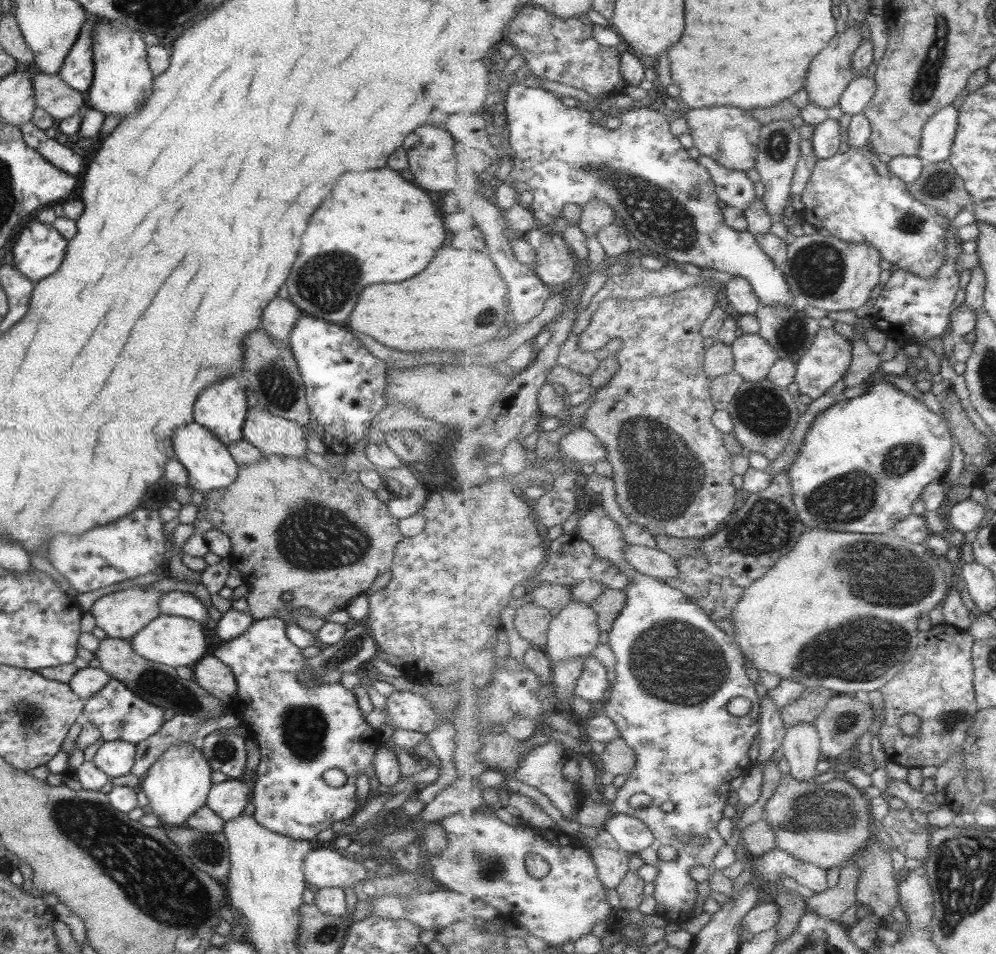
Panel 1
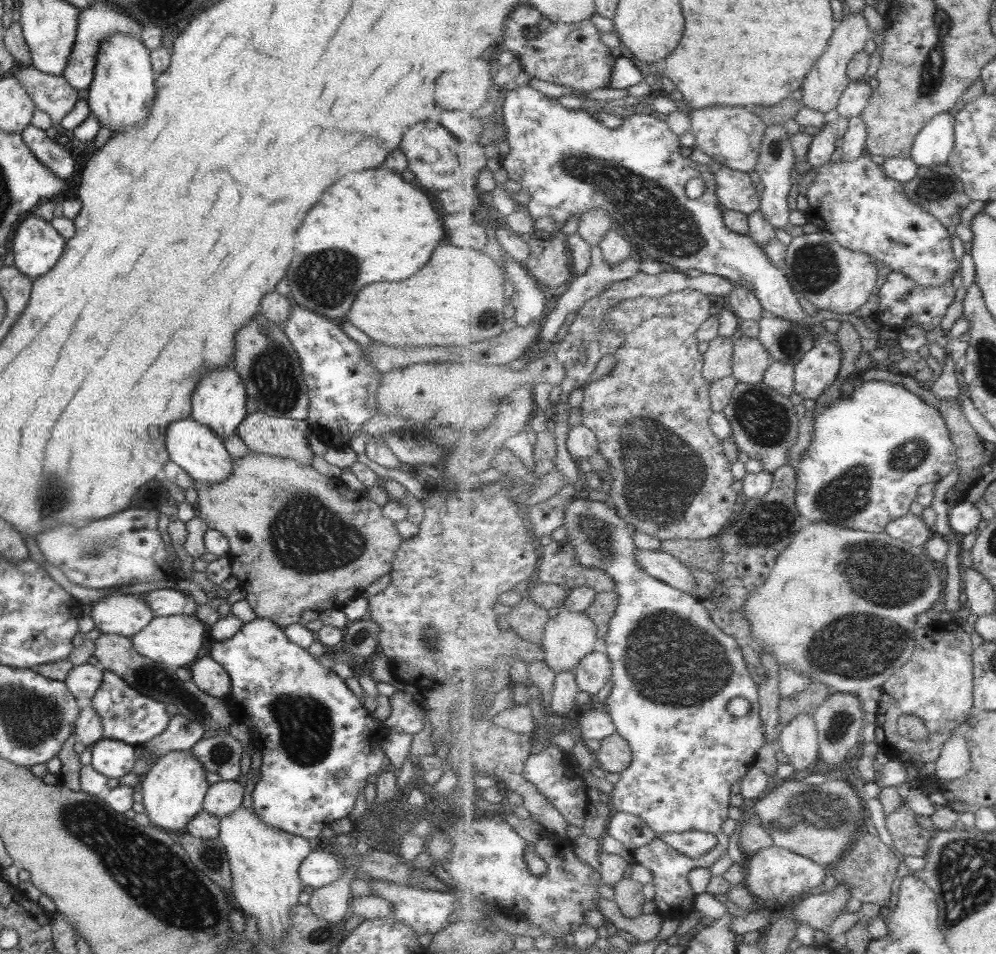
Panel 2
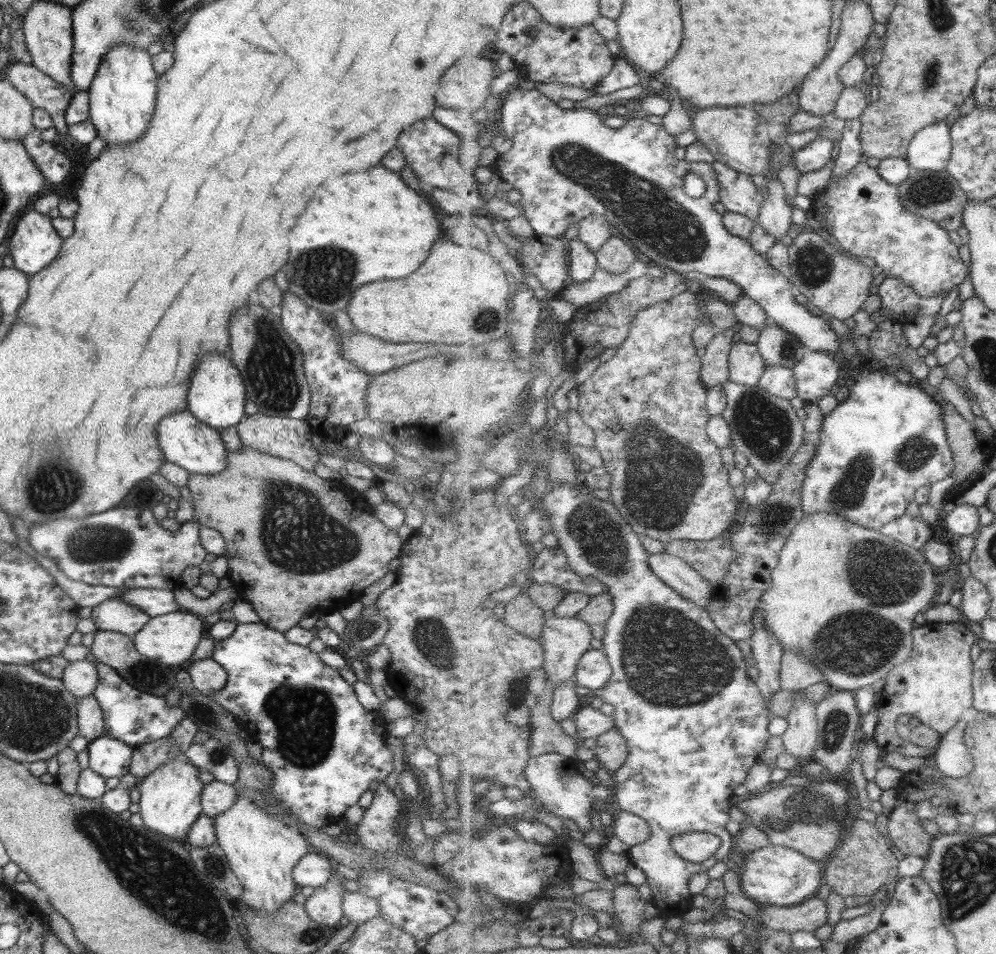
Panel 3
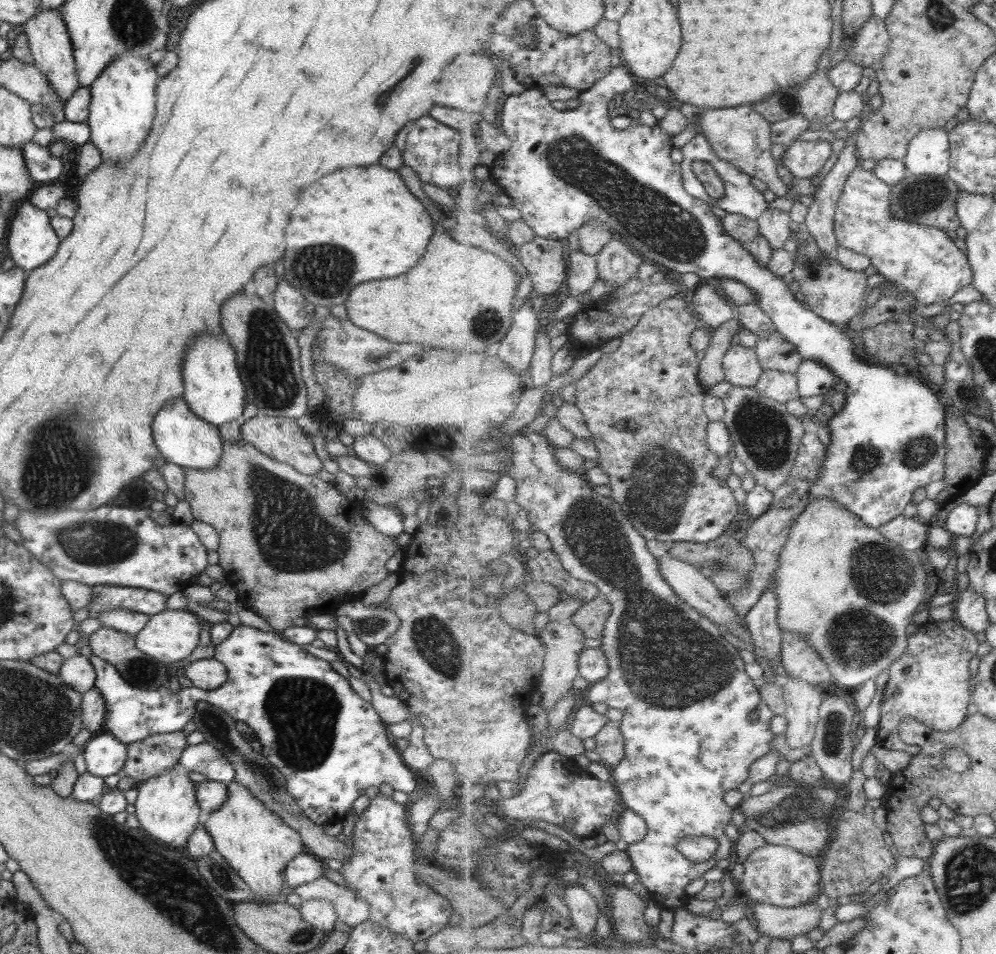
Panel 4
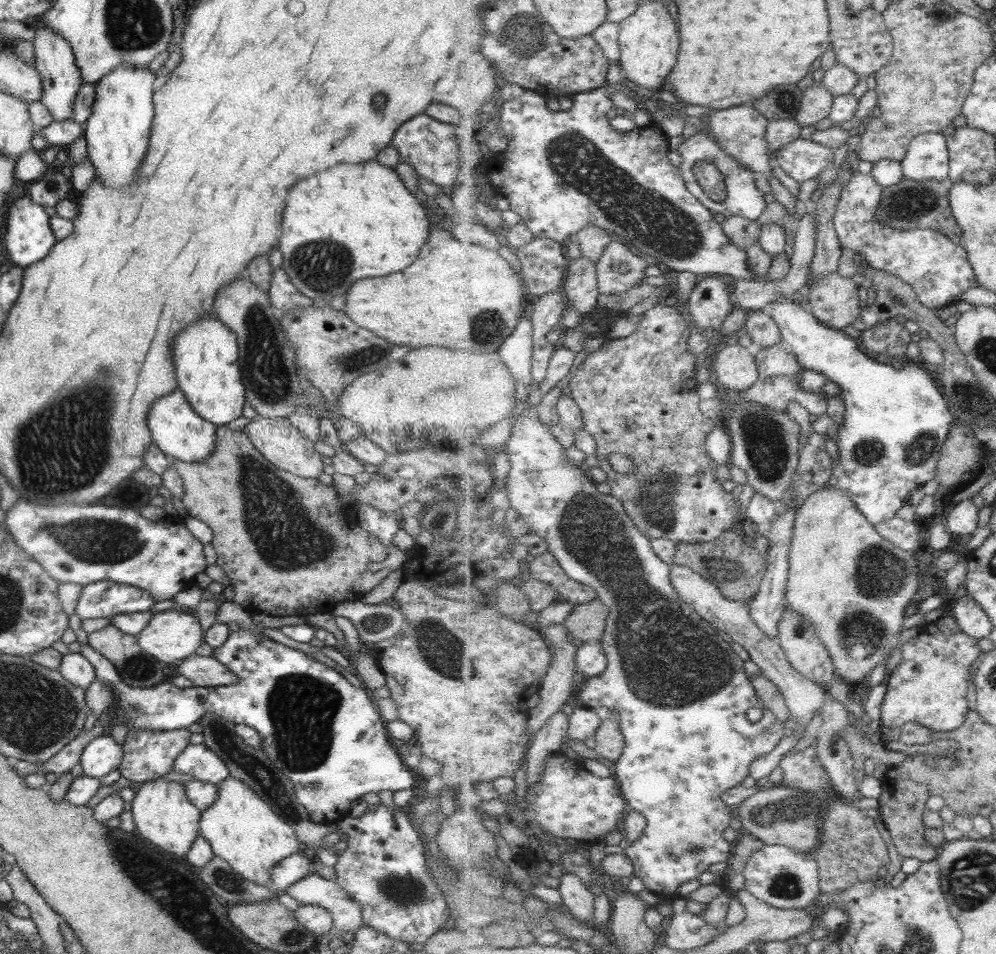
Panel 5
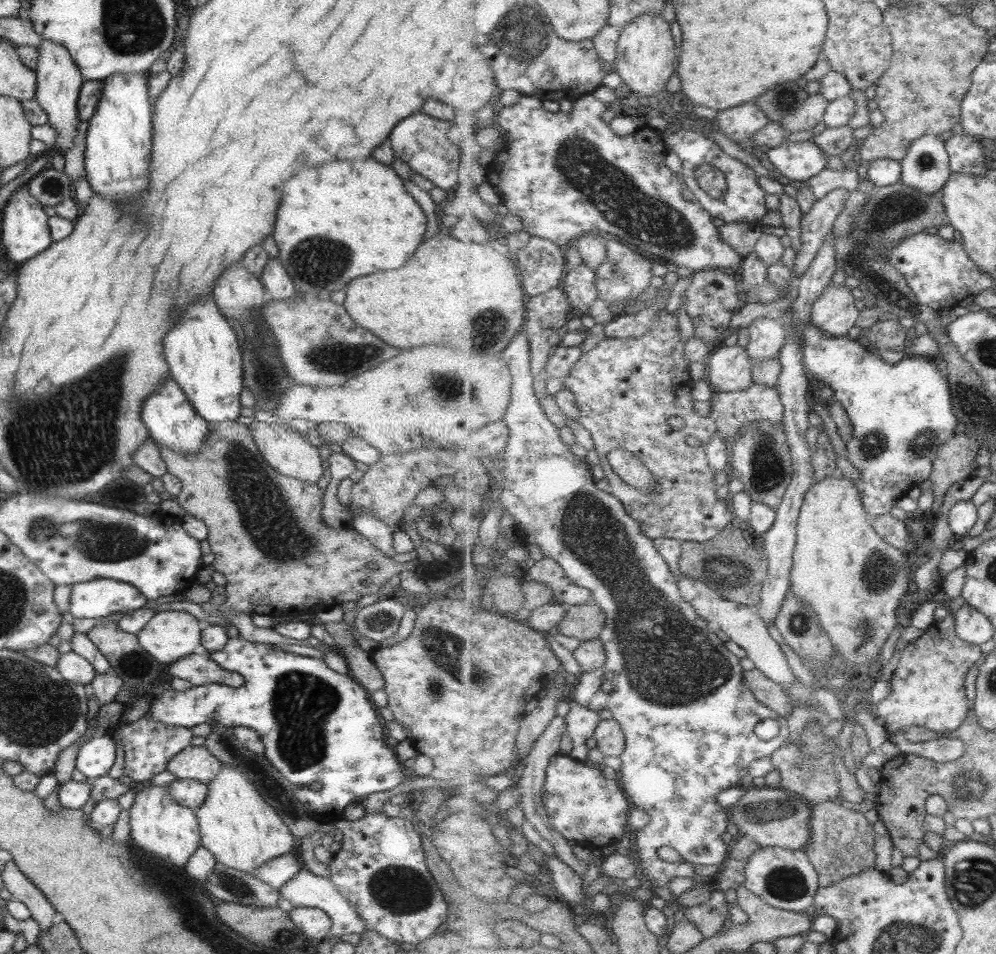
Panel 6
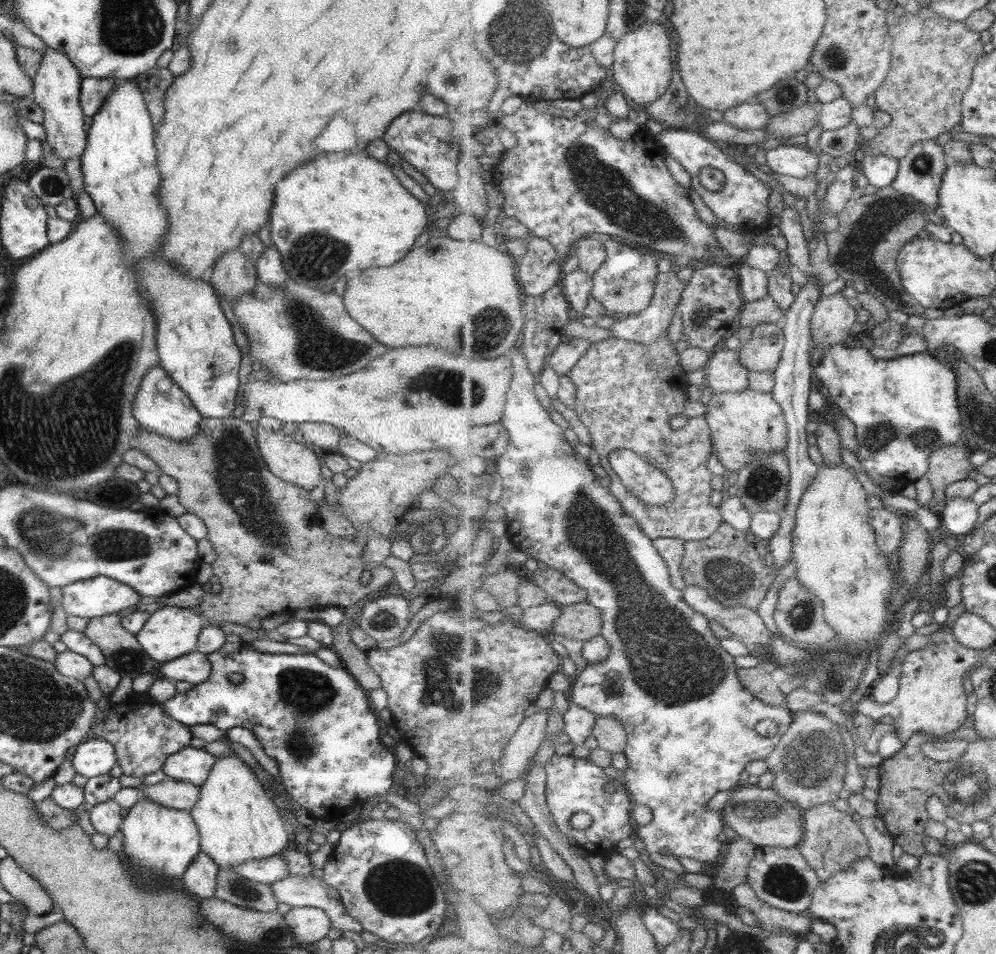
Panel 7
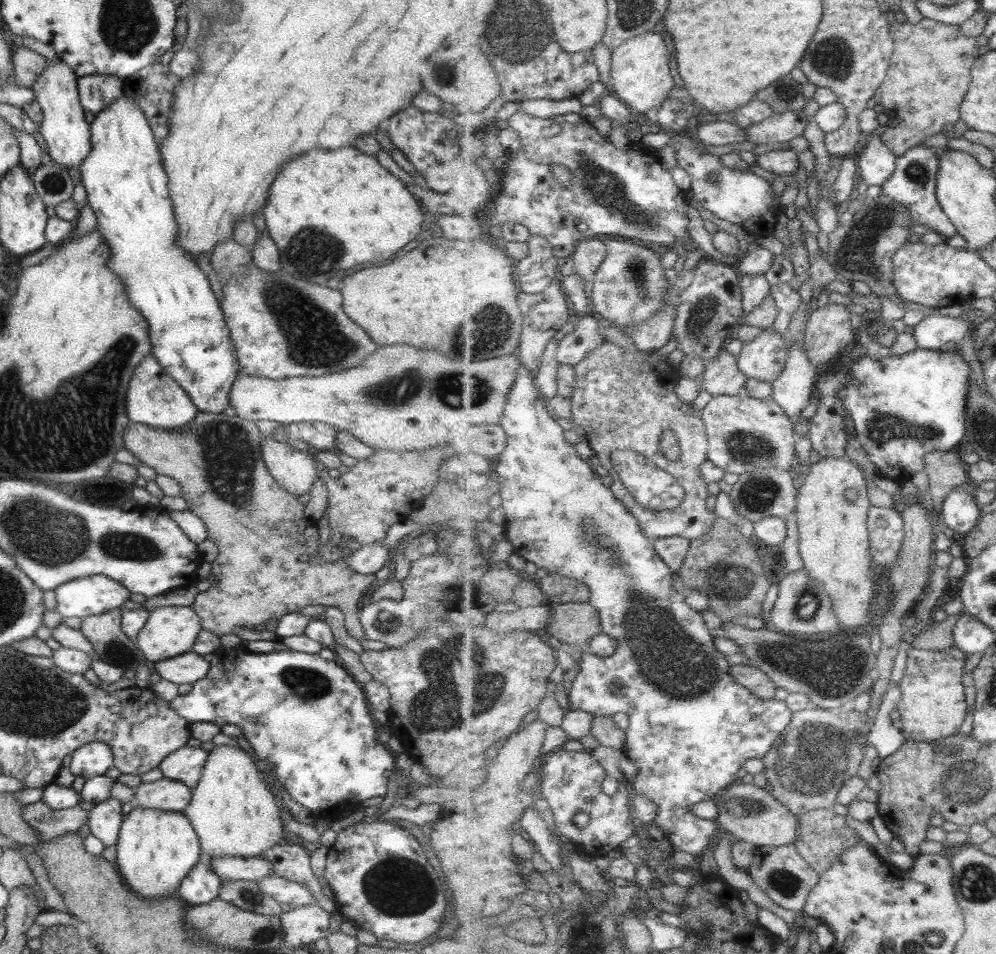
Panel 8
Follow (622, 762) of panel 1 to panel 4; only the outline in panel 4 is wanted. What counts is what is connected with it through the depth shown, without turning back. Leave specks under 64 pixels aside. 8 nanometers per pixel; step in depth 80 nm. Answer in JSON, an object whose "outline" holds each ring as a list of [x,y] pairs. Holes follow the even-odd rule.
{"outline":[[[609,721],[603,730],[595,736],[595,751],[601,762],[609,768],[617,767],[626,756],[626,743],[619,724]]]}

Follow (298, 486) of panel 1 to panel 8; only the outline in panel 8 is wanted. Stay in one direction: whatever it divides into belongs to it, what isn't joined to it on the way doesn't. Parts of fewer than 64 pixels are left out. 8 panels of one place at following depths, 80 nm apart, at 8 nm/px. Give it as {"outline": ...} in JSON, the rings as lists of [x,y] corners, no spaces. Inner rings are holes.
{"outline":[[[199,412],[195,413],[195,416],[188,423],[184,424],[180,430],[176,431],[164,431],[159,427],[147,427],[144,424],[137,424],[129,421],[123,429],[123,449],[128,450],[133,456],[136,456],[140,462],[145,466],[152,468],[157,475],[170,476],[173,480],[176,480],[180,486],[180,496],[185,500],[187,510],[192,512],[195,516],[198,516],[202,523],[205,525],[207,532],[207,539],[211,540],[218,549],[217,558],[211,562],[211,572],[217,582],[216,587],[209,588],[209,590],[198,594],[195,597],[195,601],[190,605],[193,612],[199,617],[200,627],[207,632],[212,632],[217,636],[221,637],[223,634],[229,634],[235,632],[235,628],[259,628],[263,627],[267,622],[275,620],[275,618],[283,617],[284,615],[290,615],[297,613],[303,606],[309,606],[309,604],[322,604],[326,607],[337,607],[344,616],[344,624],[346,626],[347,634],[354,638],[357,642],[359,639],[364,638],[363,629],[358,619],[359,607],[363,601],[363,594],[368,588],[371,588],[371,583],[375,580],[374,575],[361,575],[356,572],[352,572],[346,565],[346,558],[350,555],[351,548],[354,546],[342,540],[336,545],[327,542],[328,546],[335,546],[339,548],[343,553],[343,559],[337,559],[337,561],[325,561],[317,555],[318,548],[318,532],[315,528],[315,521],[311,520],[304,515],[302,508],[304,507],[297,501],[297,497],[293,494],[289,494],[284,488],[281,488],[274,480],[273,477],[267,472],[266,466],[264,465],[261,453],[260,453],[260,442],[262,435],[257,429],[254,421],[243,420],[237,415],[227,416],[224,413],[210,413],[210,412]]]}

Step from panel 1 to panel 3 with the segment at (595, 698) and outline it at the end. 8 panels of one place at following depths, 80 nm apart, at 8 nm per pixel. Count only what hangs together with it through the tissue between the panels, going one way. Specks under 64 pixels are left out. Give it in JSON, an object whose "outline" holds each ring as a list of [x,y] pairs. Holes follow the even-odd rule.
{"outline":[[[591,649],[580,658],[575,681],[580,686],[597,692],[613,676],[612,664],[603,649]]]}

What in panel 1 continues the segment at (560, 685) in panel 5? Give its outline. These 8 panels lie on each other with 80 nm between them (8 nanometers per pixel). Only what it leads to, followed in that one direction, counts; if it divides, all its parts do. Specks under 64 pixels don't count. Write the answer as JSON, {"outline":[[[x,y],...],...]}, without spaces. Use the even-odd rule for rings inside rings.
{"outline":[[[572,599],[552,620],[544,649],[554,664],[590,656],[601,642],[601,631],[597,611],[590,604]]]}

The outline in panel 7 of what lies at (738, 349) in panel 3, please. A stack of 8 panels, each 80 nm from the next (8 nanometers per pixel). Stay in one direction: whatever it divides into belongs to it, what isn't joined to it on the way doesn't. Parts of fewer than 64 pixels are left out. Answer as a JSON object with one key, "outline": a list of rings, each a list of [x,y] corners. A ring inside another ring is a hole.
{"outline":[[[723,348],[712,354],[704,373],[713,393],[739,393],[749,389],[751,372],[741,364],[740,353],[740,350]]]}

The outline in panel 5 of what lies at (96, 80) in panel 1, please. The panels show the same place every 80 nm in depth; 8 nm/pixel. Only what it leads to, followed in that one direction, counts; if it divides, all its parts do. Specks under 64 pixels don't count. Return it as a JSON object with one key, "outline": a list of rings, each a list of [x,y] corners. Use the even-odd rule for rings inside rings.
{"outline":[[[122,64],[108,72],[96,82],[95,98],[90,115],[85,121],[82,136],[86,140],[86,156],[94,170],[94,178],[105,188],[127,186],[137,174],[148,147],[150,124],[153,116],[152,94],[159,80],[147,67],[125,66]]]}

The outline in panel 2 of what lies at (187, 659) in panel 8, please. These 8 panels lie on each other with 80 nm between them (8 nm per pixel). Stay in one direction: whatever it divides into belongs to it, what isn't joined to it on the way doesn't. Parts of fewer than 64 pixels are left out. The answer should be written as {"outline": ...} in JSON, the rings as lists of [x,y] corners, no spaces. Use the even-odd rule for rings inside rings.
{"outline":[[[201,657],[187,666],[195,686],[209,696],[223,699],[229,692],[227,666],[209,657]]]}

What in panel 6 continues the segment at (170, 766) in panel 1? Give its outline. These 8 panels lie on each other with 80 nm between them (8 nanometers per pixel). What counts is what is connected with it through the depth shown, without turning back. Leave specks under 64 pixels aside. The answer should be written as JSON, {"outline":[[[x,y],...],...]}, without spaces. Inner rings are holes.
{"outline":[[[150,784],[136,794],[128,810],[129,845],[153,856],[162,864],[183,868],[200,845],[200,834],[194,811],[187,809],[167,795],[166,786]]]}

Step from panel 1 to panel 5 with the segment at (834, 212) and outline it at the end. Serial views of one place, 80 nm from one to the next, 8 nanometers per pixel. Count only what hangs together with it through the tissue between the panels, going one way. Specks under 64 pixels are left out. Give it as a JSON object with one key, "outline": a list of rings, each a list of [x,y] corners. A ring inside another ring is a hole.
{"outline":[[[854,168],[849,183],[843,187],[833,219],[840,243],[862,256],[874,269],[883,270],[911,286],[921,304],[930,309],[952,305],[969,288],[979,287],[976,272],[962,244],[955,244],[937,229],[891,228],[876,220],[884,186],[871,172],[861,174]]]}

